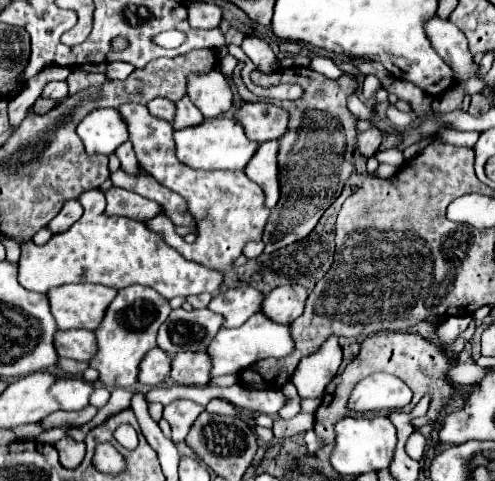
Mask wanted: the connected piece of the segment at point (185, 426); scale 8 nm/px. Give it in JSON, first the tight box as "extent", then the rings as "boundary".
{"extent":[164,401,204,443],"boundary":[[[174,401],[168,407],[164,407],[164,419],[172,427],[172,441],[180,443],[186,439],[194,419],[204,411],[202,405],[192,401]]]}

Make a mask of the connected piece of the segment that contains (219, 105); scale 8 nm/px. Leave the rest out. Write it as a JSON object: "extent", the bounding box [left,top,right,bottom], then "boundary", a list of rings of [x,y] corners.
{"extent":[188,69,232,119],"boundary":[[[218,69],[204,75],[188,75],[188,97],[206,119],[226,113],[232,105],[232,89]]]}

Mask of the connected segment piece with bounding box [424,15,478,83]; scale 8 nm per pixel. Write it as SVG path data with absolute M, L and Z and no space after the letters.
M432 15L432 19L428 19L428 23L424 25L424 31L432 47L454 69L458 83L476 75L478 65L472 61L472 53L468 51L468 41L464 33L450 23L450 19L440 19L438 15Z

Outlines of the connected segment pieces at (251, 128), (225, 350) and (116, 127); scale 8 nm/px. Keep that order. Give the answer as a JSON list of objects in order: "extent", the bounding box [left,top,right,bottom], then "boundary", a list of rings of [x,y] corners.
[{"extent":[236,103,288,143],"boundary":[[[244,103],[236,111],[236,119],[248,139],[256,139],[256,143],[278,139],[288,125],[288,113],[270,103]]]},{"extent":[206,313,294,379],"boundary":[[[256,313],[242,327],[236,327],[236,329],[220,329],[216,333],[216,339],[212,339],[212,343],[206,349],[206,353],[212,359],[210,379],[222,377],[222,375],[240,373],[240,371],[248,369],[252,363],[256,363],[260,359],[266,359],[266,357],[280,359],[280,357],[292,353],[292,349],[294,349],[294,341],[290,337],[288,325],[278,325],[278,323],[270,321],[266,315]]]},{"extent":[76,109,128,155],"boundary":[[[96,109],[76,127],[78,137],[82,139],[86,153],[110,155],[120,143],[128,139],[128,129],[116,109]]]}]

